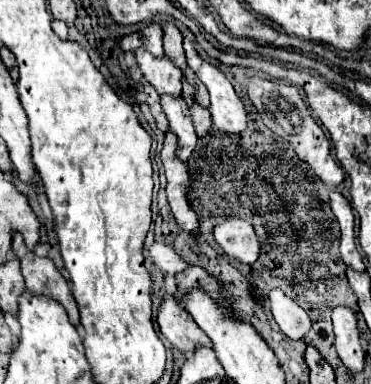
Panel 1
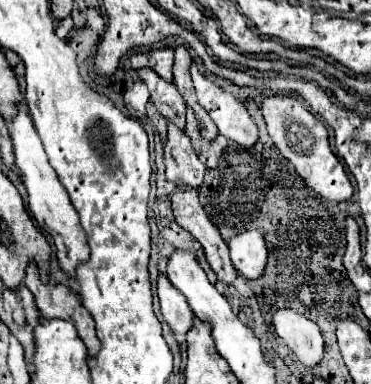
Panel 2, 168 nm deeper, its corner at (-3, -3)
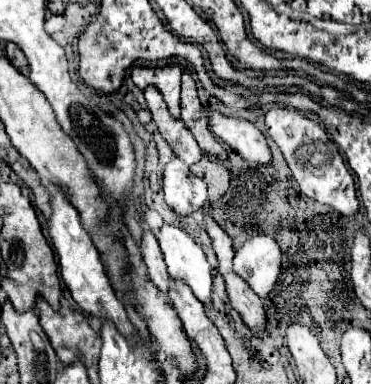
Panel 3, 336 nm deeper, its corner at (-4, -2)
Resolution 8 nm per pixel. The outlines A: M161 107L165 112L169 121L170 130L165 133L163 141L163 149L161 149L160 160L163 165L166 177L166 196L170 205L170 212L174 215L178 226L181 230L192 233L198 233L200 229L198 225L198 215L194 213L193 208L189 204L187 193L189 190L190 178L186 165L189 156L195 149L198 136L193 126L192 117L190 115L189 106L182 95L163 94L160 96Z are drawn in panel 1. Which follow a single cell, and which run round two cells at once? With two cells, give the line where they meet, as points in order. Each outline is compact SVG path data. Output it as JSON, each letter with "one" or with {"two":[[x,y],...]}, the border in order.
{"A":{"two":[[170,129],[176,139],[175,154],[185,162]]}}

